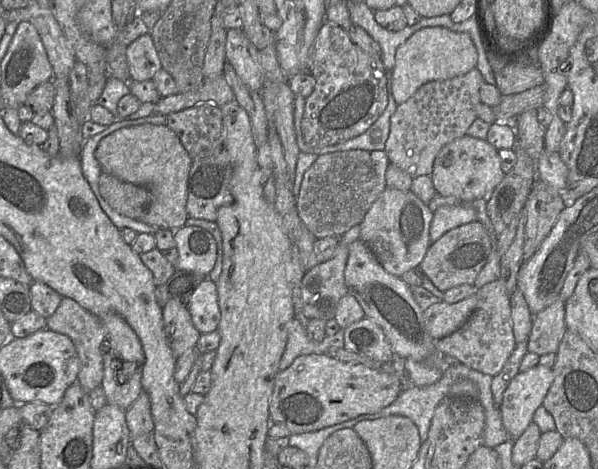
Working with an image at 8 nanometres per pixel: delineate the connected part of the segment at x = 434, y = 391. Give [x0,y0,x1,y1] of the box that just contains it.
[356,367,462,443]

